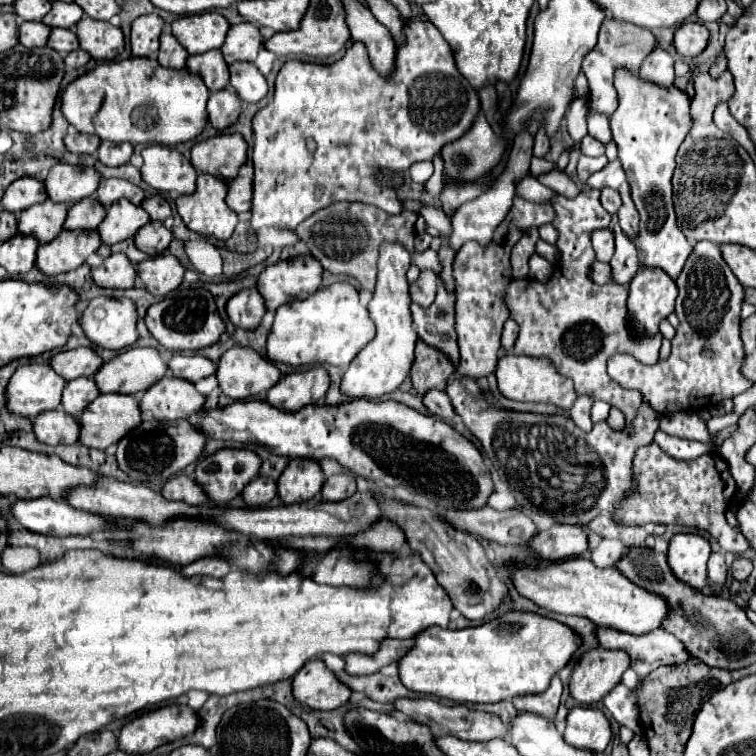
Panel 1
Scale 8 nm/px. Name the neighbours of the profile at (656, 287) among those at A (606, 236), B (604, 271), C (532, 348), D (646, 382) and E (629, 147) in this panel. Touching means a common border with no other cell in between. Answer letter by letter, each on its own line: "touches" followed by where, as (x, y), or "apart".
A: apart
B: apart
C: touches (630, 319)
D: touches (677, 295)
E: touches (660, 268)

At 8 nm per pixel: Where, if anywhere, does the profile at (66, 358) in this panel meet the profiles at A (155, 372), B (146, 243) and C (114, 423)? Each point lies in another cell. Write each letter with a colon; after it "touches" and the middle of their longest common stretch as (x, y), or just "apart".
A: touches (97, 370)
B: apart
C: apart

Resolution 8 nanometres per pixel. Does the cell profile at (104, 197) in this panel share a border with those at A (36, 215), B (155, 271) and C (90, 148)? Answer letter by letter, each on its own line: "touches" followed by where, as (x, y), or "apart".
A: apart
B: apart
C: apart

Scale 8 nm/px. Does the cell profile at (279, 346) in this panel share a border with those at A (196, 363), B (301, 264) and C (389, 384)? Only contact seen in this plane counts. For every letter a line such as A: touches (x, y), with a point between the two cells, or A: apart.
A: apart
B: touches (297, 299)
C: touches (369, 341)

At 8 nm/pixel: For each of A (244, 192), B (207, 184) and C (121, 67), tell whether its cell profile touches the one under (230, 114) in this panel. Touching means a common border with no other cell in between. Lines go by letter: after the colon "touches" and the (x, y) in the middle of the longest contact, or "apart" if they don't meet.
A: apart
B: apart
C: touches (206, 108)

